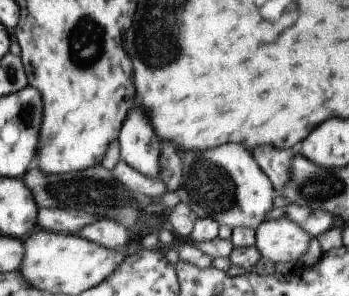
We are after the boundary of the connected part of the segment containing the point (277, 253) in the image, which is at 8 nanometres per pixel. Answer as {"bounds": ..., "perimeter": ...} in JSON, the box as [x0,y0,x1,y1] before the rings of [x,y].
{"bounds":[255,217,313,264],"perimeter":[[[281,217],[265,220],[255,230],[255,247],[260,256],[274,264],[278,262],[298,262],[300,256],[308,250],[313,236],[302,230],[296,222]]]}

